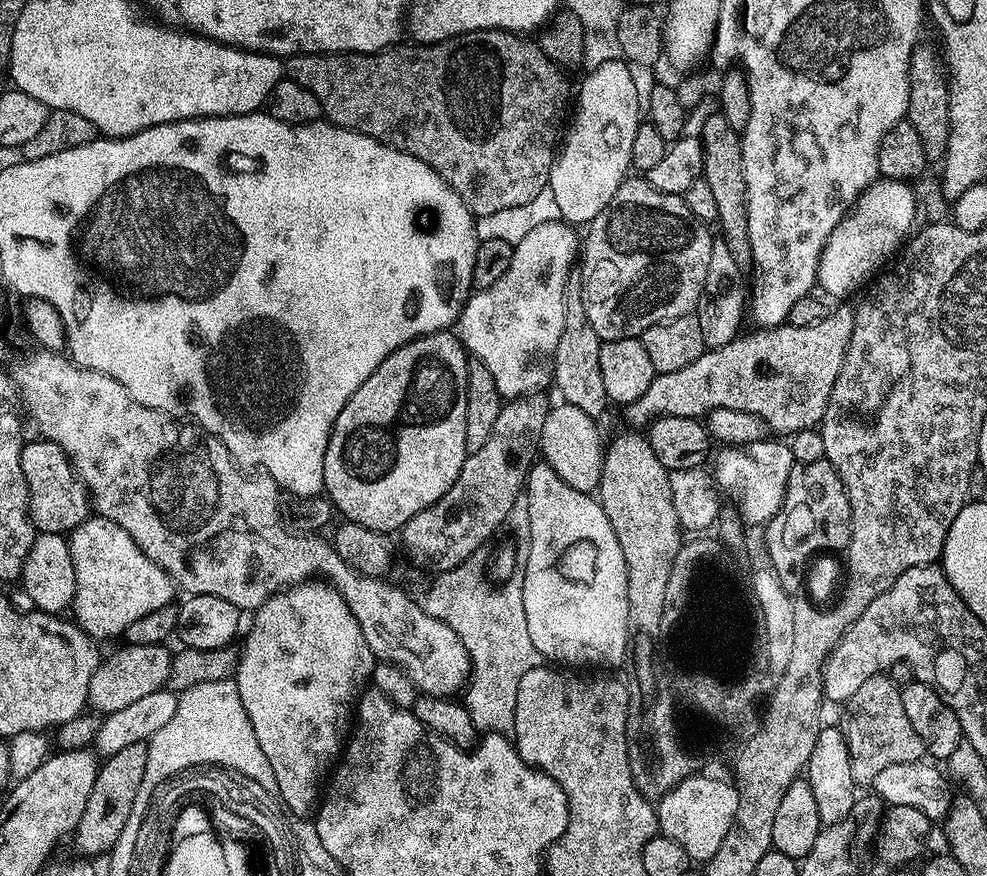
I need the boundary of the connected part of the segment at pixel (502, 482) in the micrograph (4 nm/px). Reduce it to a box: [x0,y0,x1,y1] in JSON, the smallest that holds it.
[404,391,550,574]

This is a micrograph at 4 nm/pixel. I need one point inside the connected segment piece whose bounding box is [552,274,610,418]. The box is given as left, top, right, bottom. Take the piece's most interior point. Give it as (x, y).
(576, 374)

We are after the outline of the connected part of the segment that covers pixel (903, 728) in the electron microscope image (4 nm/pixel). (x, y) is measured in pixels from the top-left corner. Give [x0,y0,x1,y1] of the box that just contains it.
[842,674,925,786]

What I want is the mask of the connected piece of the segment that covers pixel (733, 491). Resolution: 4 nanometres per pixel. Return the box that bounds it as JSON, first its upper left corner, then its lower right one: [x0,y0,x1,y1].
[710,438,794,525]

